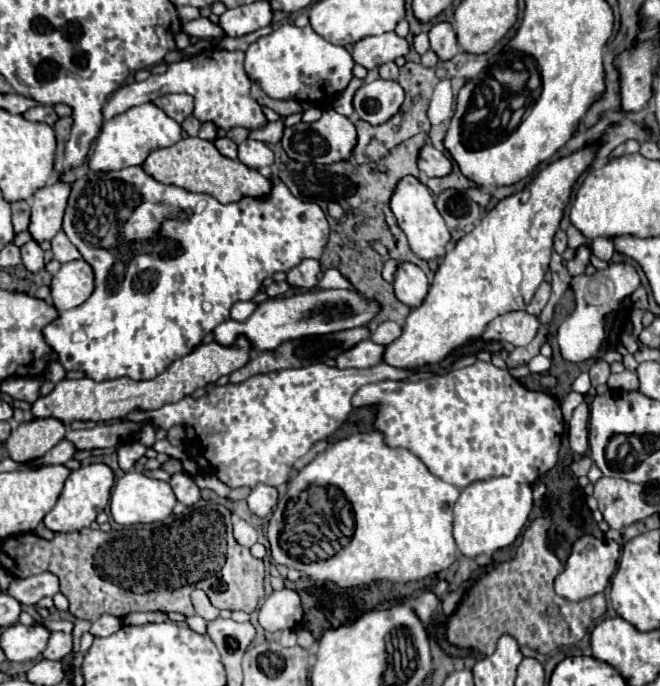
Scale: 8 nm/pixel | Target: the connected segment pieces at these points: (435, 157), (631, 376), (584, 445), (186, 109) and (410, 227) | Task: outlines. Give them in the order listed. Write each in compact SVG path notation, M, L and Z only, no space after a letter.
M427 143L423 145L423 149L419 149L417 167L427 177L443 177L451 171L451 161L441 151L437 151L431 143Z
M623 371L617 375L611 375L607 381L609 389L625 389L625 391L637 391L639 389L639 379L635 371Z
M581 403L573 411L573 417L569 421L569 446L579 455L585 455L589 449L587 425L589 425L589 407Z
M177 93L177 95L163 95L153 101L157 107L161 107L171 119L177 123L183 123L191 113L193 113L193 97L187 93Z
M411 175L403 177L391 195L389 207L391 207L393 215L397 217L397 223L403 229L403 233L407 235L409 245L417 257L433 259L433 257L445 255L451 235L449 235L449 229L447 229L441 213L435 209L435 197L427 185L423 185L417 177L411 177Z

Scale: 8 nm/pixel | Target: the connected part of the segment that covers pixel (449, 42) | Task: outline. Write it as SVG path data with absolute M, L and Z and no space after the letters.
M449 21L435 23L431 27L431 31L429 31L429 41L431 41L431 49L443 61L451 59L459 51L457 35L455 35L455 29L453 29L453 25Z

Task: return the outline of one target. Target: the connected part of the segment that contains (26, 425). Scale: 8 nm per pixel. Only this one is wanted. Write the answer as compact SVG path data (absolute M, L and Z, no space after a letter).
M55 417L23 421L15 427L15 431L11 431L9 439L5 441L9 457L17 463L27 463L31 459L43 457L65 437L65 429L65 423Z

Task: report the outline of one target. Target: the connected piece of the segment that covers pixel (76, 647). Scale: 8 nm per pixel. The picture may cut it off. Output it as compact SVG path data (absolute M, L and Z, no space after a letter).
M77 619L74 622L74 629L72 632L73 635L73 651L79 652L80 650L80 640L84 633L89 632L91 627L91 622L87 620Z

